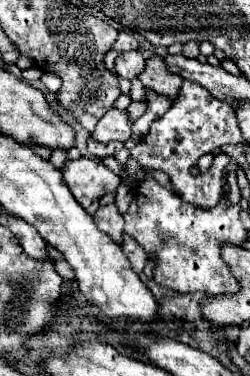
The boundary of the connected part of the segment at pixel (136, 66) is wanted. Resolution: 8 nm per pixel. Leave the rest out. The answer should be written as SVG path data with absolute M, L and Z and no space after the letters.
M126 51L126 53L120 53L118 59L116 59L116 65L114 65L116 73L120 77L126 77L126 79L134 79L142 73L144 69L144 55L140 51Z

